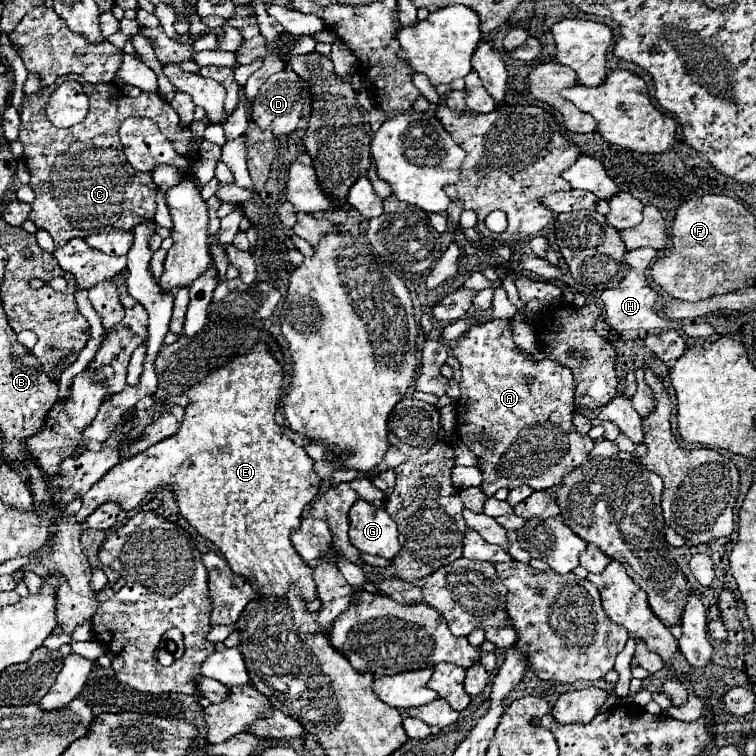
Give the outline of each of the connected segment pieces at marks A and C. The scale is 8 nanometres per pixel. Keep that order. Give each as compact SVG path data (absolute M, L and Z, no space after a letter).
M491 320L485 324L471 326L457 340L453 356L461 364L457 434L479 460L479 470L483 474L483 482L479 488L487 496L493 496L499 488L513 490L515 486L521 484L527 484L535 490L559 486L563 476L569 474L589 456L595 442L589 436L579 436L573 426L575 382L571 370L547 358L533 364L529 356L515 352L515 342L511 338L511 324L507 320Z
M87 82L85 92L89 96L89 112L83 122L67 130L49 122L45 114L47 96L29 94L19 106L19 142L23 144L23 154L31 172L29 184L35 192L29 220L35 222L37 228L49 232L55 246L63 246L71 238L87 238L101 230L133 230L137 222L145 222L145 218L153 220L157 210L157 184L151 174L133 170L123 154L117 130L125 118L149 118L158 125L163 136L173 142L177 154L187 158L193 152L193 134L189 126L181 126L177 112L157 94L143 92L131 98L115 84L93 86Z

